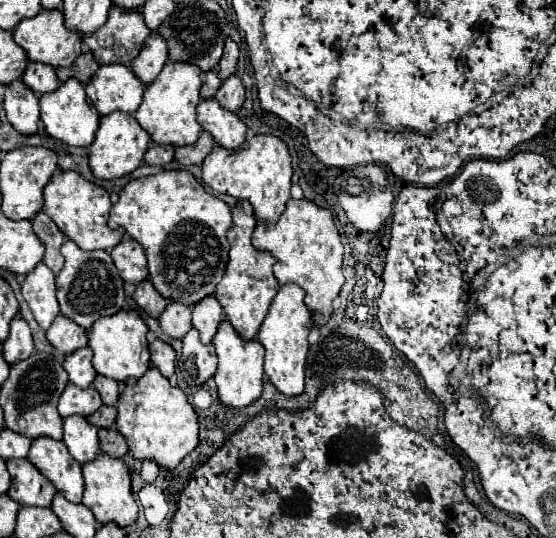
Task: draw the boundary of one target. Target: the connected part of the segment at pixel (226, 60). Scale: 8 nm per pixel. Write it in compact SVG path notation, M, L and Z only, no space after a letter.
M230 38L224 42L224 54L218 64L218 76L220 80L226 80L236 72L236 60L238 60L238 46Z

